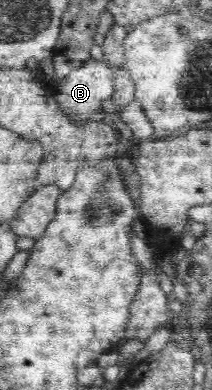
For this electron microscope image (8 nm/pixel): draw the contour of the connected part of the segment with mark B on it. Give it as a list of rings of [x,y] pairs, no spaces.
[[[90,57],[80,67],[73,68],[71,73],[68,73],[53,88],[55,100],[57,100],[57,104],[65,112],[65,115],[69,116],[69,119],[75,120],[77,124],[88,123],[89,120],[93,120],[99,115],[98,111],[102,109],[101,101],[105,98],[112,97],[114,94],[111,67],[104,60],[97,61]]]

